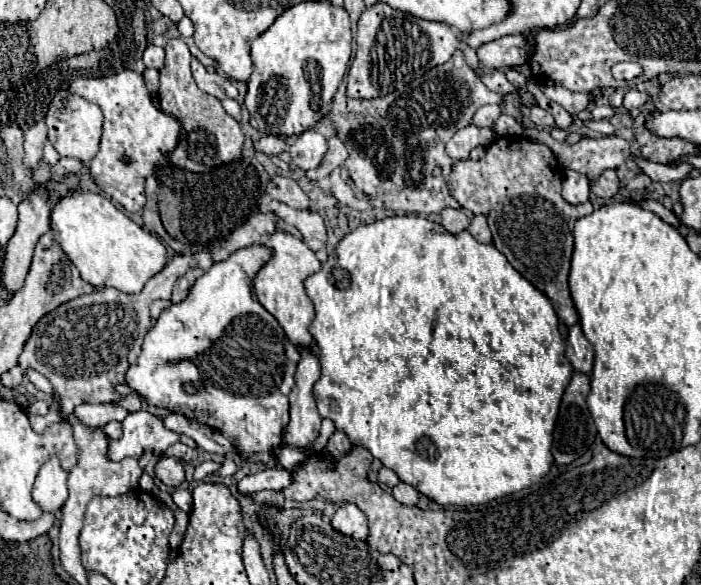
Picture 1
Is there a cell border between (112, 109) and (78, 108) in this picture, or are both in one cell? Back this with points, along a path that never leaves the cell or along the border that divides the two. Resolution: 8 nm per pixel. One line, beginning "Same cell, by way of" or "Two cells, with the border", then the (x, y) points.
Two cells, with the border (69, 85), (72, 92), (82, 95), (93, 103), (98, 103), (103, 112), (104, 121), (100, 149), (88, 165)

